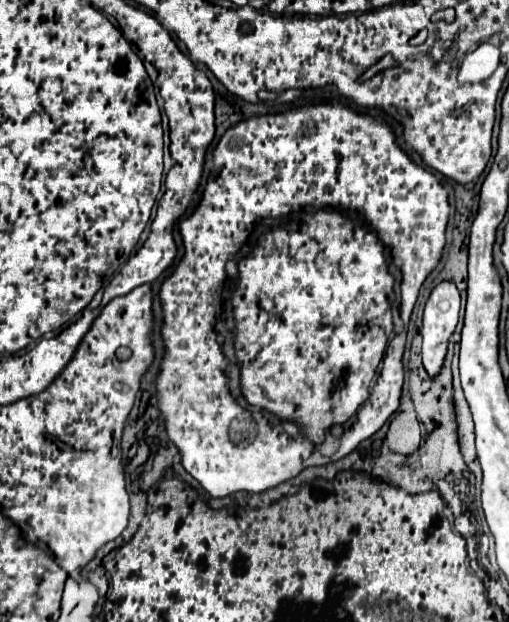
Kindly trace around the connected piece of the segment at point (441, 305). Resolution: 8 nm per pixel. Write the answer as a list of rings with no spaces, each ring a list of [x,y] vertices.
[[[440,283],[424,307],[422,327],[422,363],[430,379],[434,379],[444,363],[448,339],[452,337],[460,311],[460,293],[454,283]]]

